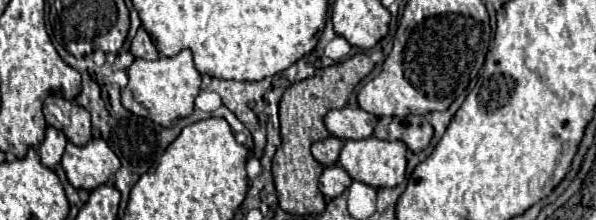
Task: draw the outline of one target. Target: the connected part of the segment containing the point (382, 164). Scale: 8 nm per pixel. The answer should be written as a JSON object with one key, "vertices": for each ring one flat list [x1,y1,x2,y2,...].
{"vertices":[[376,137,360,139,360,141,346,141,338,163,346,169,346,173,360,183,366,183,374,189,380,187,394,187,404,181,406,175,406,145,402,141,382,141]]}

